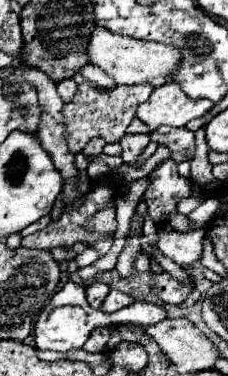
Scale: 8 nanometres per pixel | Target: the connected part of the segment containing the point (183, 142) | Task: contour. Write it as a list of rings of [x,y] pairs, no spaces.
[[[172,128],[164,136],[164,144],[170,152],[194,152],[194,132],[186,128]]]

